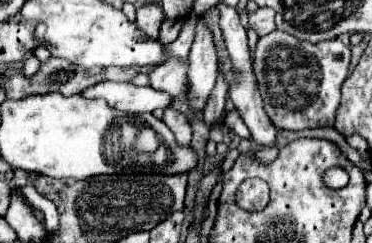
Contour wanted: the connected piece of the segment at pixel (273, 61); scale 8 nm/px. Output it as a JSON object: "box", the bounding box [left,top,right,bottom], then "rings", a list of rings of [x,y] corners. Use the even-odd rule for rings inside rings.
{"box":[254,31,350,131],"rings":[[[284,31],[258,37],[254,53],[254,73],[268,117],[278,129],[298,131],[334,125],[340,103],[340,87],[348,75],[350,47],[340,39],[310,43]]]}

